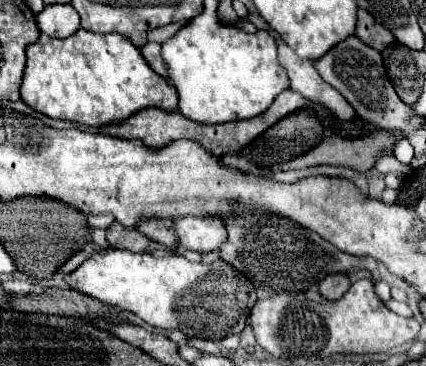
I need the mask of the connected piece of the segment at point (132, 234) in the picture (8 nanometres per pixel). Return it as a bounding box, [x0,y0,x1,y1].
[106,221,154,253]

